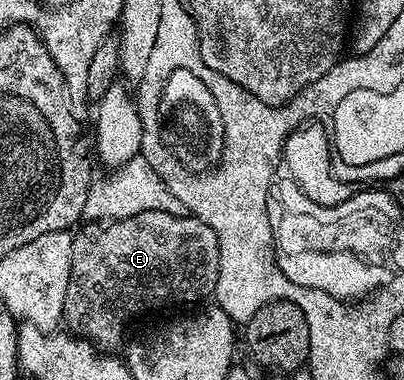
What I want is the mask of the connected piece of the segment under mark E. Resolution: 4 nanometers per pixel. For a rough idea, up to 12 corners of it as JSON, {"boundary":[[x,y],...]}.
{"boundary":[[193,215],[86,223],[62,320],[99,351],[133,317],[213,298]]}

